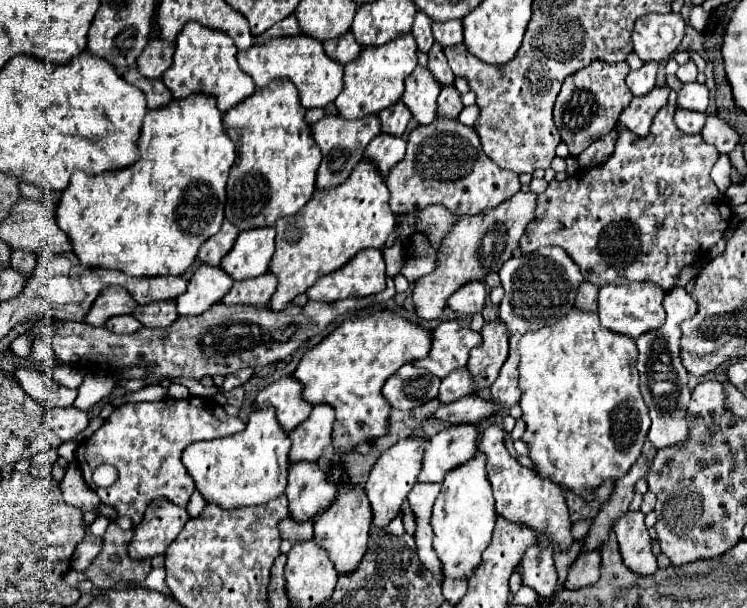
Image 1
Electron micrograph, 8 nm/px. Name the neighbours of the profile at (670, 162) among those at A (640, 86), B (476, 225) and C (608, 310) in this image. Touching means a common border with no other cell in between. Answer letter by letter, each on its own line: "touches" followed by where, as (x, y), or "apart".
A: apart
B: touches (530, 221)
C: touches (636, 281)

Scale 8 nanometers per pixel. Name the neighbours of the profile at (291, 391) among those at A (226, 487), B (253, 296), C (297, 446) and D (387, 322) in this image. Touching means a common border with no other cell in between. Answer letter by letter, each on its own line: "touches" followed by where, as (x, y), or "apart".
A: touches (274, 416)
B: apart
C: touches (302, 421)
D: touches (301, 391)

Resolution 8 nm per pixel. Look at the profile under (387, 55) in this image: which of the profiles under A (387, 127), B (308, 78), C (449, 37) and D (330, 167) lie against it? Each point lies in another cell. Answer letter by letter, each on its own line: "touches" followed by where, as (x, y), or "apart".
A: touches (388, 106)
B: touches (342, 84)
C: apart
D: touches (356, 119)

